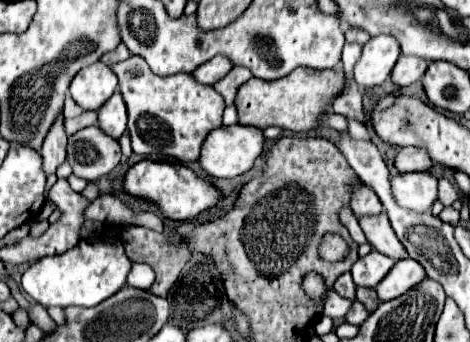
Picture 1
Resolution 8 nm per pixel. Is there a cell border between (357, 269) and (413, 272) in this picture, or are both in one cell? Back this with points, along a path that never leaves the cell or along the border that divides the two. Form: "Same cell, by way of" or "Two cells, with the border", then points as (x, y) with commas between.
Two cells, with the border (376, 289), (378, 284), (386, 277), (386, 274), (394, 267), (396, 261)

